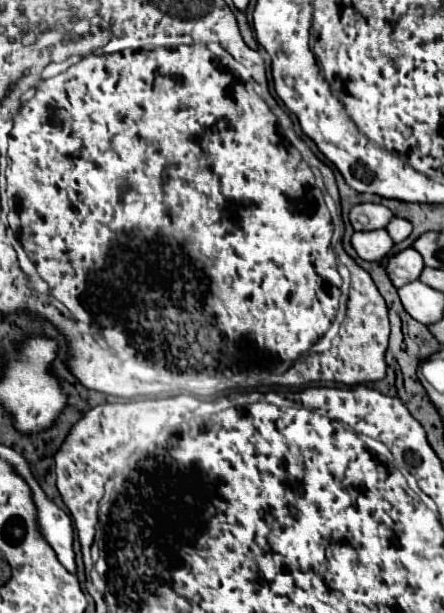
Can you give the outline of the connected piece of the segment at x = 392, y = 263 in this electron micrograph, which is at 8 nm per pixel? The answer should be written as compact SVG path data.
M406 248L406 250L390 256L386 262L388 278L396 288L400 288L412 280L418 280L422 268L424 268L422 256L414 248Z

